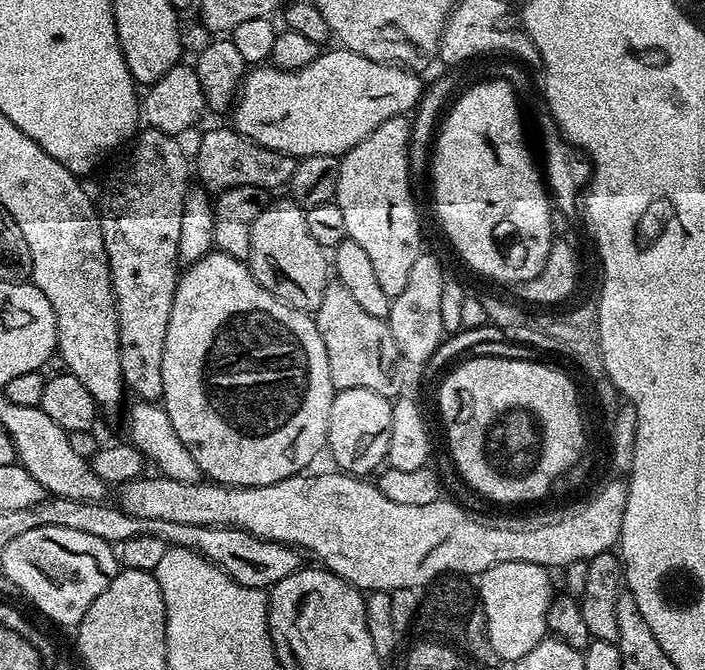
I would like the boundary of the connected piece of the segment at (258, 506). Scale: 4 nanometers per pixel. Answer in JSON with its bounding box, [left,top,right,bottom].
[118,470,628,592]

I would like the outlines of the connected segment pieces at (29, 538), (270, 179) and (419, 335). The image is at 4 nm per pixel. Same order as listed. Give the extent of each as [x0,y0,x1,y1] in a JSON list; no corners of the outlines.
[[2,526,118,625],[194,126,297,194],[386,250,446,366]]

